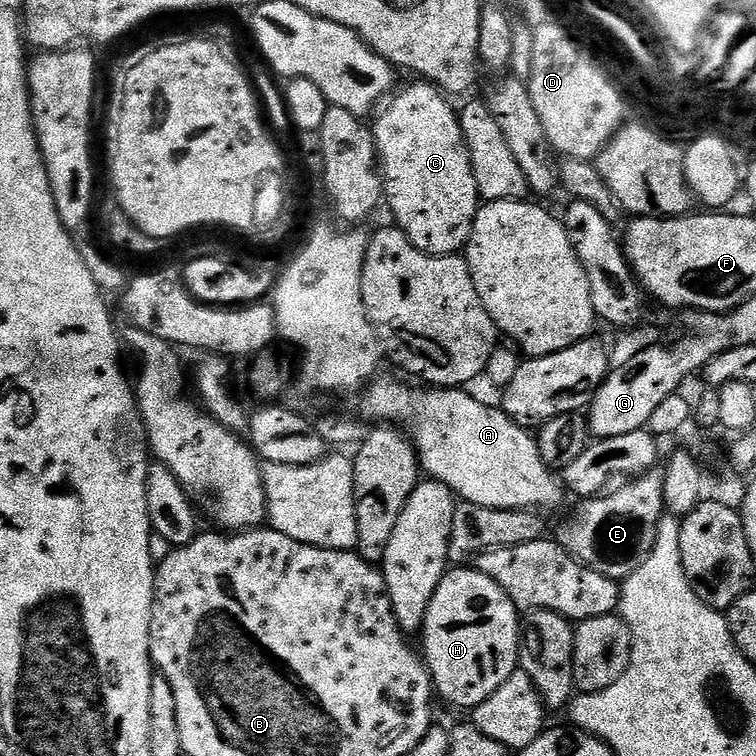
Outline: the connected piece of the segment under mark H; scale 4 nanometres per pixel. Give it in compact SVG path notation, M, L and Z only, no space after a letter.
M456 566L445 572L422 629L422 659L437 697L456 708L476 708L520 663L522 616L516 604L486 574L472 566Z

